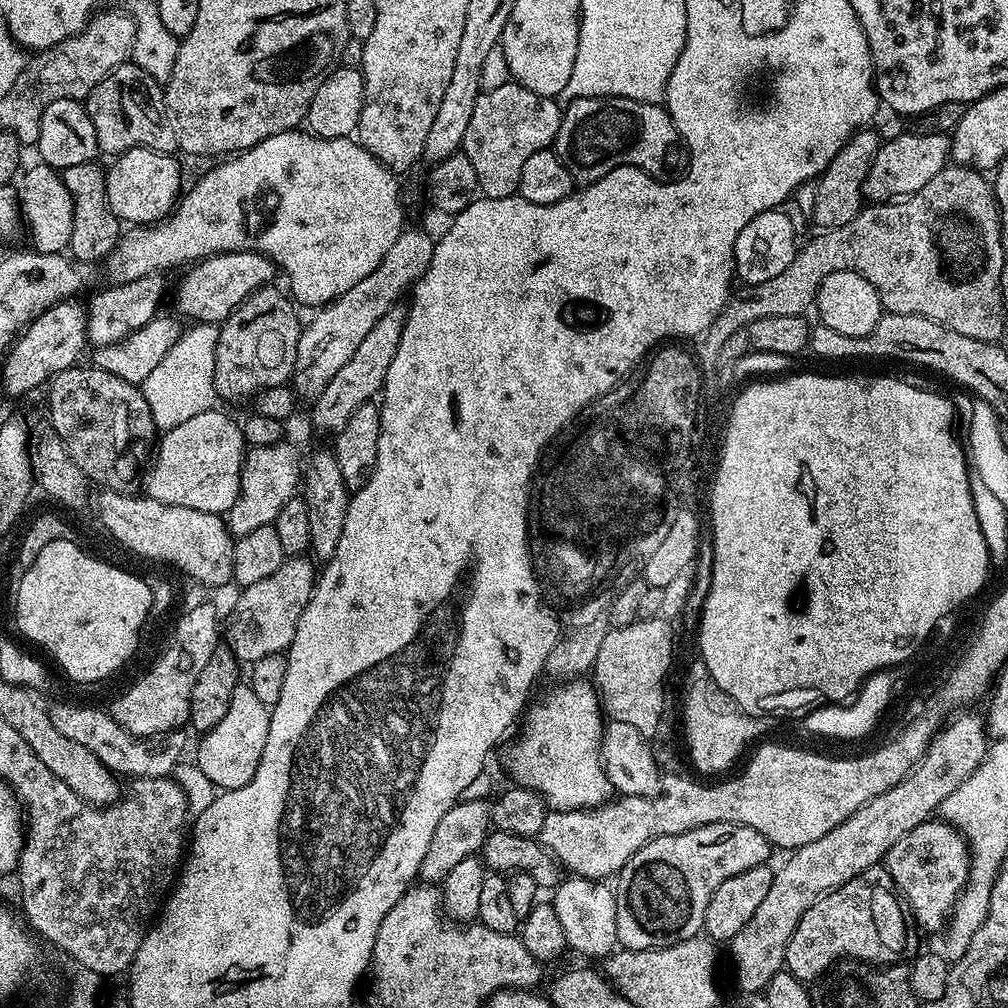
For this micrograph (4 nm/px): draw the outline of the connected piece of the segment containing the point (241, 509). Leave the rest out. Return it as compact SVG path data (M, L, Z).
M281 442L274 446L258 446L251 449L244 457L244 469L240 475L240 493L234 502L234 506L226 514L228 531L233 537L239 538L250 534L252 530L258 530L258 526L275 524L278 518L278 510L290 502L290 498L297 495L298 489L302 484L302 456L296 453L296 448L289 442Z

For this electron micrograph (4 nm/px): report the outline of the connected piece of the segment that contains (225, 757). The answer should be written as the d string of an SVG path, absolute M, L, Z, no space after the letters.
M241 682L236 685L234 698L230 698L230 707L226 709L226 715L218 726L211 728L209 732L199 737L200 745L196 748L196 764L200 772L212 784L217 784L217 789L227 790L241 788L254 778L254 770L258 770L258 762L262 758L262 750L266 750L266 734L270 734L270 718L272 717L269 705L263 704L254 694L251 683Z

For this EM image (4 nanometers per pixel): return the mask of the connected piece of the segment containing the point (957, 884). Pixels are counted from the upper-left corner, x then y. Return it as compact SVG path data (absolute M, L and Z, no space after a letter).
M929 818L895 842L882 864L888 869L899 895L906 901L911 919L916 919L926 931L939 933L949 923L956 901L968 886L972 857L959 828L953 828L940 818Z

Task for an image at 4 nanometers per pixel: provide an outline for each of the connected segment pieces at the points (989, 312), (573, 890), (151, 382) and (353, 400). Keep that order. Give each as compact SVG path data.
M947 166L916 193L910 193L909 196L901 199L890 200L888 203L869 203L867 206L861 207L859 214L850 222L846 222L846 226L829 228L816 234L820 236L814 237L805 248L803 245L797 251L794 262L790 262L790 266L786 266L786 270L782 270L782 274L777 274L774 278L768 279L767 282L744 284L741 287L741 292L733 291L729 295L728 303L724 305L723 310L718 314L718 318L714 318L715 324L712 326L711 331L708 332L708 336L705 336L704 344L701 344L700 356L703 357L704 364L710 366L712 360L720 356L723 343L735 332L747 329L754 322L758 322L758 318L803 317L805 315L804 311L807 308L809 311L813 307L818 286L822 286L822 278L826 278L838 270L850 270L854 274L862 274L862 278L866 278L870 282L870 286L874 286L874 290L878 290L880 307L885 313L893 312L894 314L906 314L907 316L924 316L926 319L938 322L958 334L966 334L966 338L978 338L982 342L990 342L991 344L1003 341L1006 301L1000 297L1000 279L1002 278L1002 266L1006 263L1006 254L1002 250L1000 210L996 206L996 193L993 185L989 181L987 184L984 179L986 179L985 173L978 172L975 168Z
M572 874L561 879L551 896L552 909L554 914L558 914L558 922L562 922L562 934L566 934L566 942L571 951L576 951L580 956L600 956L599 958L607 958L617 951L616 893L607 883Z
M199 322L193 323L191 327L182 333L178 342L174 342L174 346L170 346L170 354L166 354L166 358L162 358L162 362L158 362L154 370L150 370L150 378L146 378L142 385L144 397L150 406L157 429L160 430L173 428L188 421L189 418L194 418L194 414L202 414L210 410L218 400L214 386L214 354L218 346L220 329L215 324Z
M400 302L390 310L386 310L386 314L378 320L374 330L370 330L366 338L362 338L362 343L358 345L358 350L354 350L350 362L346 362L346 366L342 366L342 370L338 370L338 374L330 378L326 390L322 390L320 397L311 405L312 424L318 431L329 434L342 431L346 422L350 422L354 410L358 410L358 406L375 401L384 391L386 370L390 370L390 362L394 362L398 342L402 342L404 319L407 316L407 307Z

